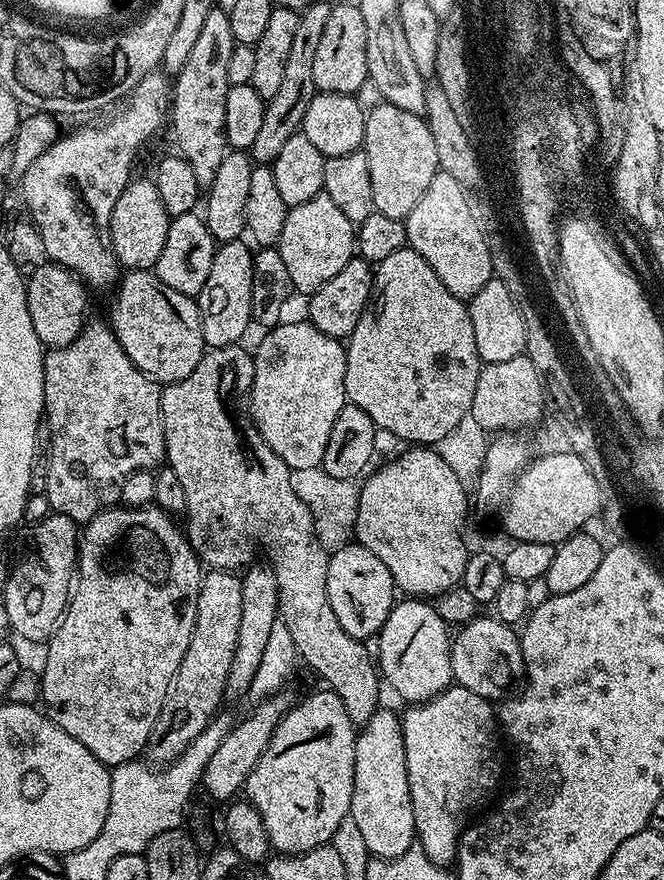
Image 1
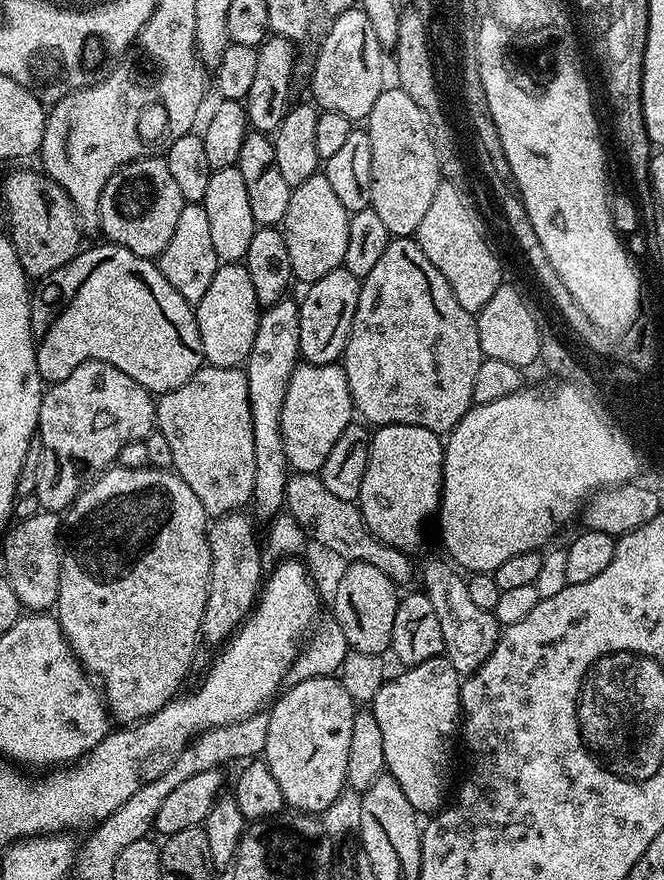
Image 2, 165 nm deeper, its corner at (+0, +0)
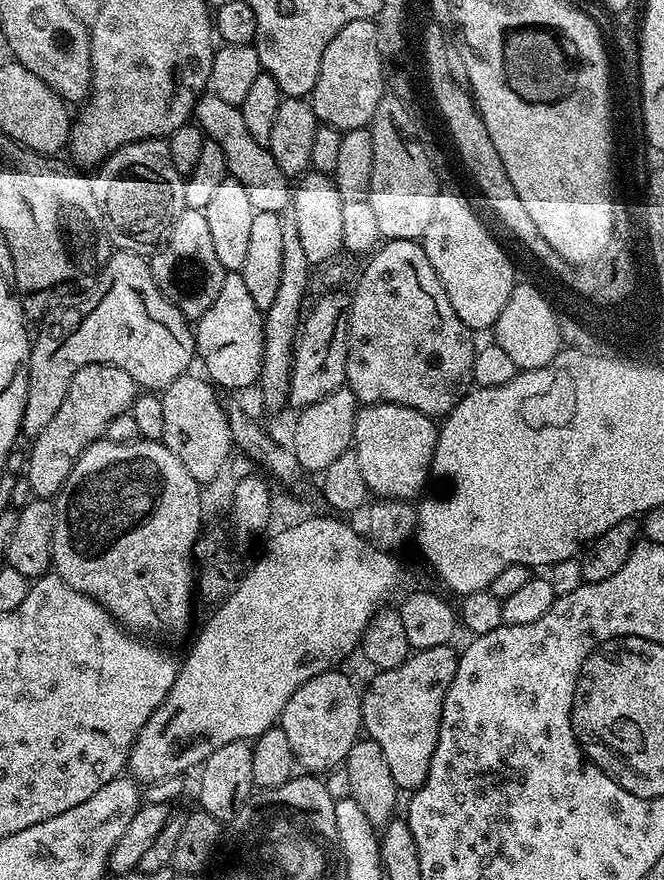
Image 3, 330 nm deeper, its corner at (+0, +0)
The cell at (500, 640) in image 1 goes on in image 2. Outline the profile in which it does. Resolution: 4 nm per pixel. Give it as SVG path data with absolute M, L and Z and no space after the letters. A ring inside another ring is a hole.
M447 559L444 560L426 561L424 569L421 572L419 569L418 580L424 583L423 591L430 598L430 602L434 602L434 610L438 613L444 639L443 655L448 657L456 673L471 674L477 672L490 658L500 640L502 626L496 621L495 612L482 610L482 606L470 599L465 577Z

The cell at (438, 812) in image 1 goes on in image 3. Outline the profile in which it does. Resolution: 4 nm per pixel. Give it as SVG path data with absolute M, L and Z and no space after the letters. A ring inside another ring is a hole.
M452 644L430 646L430 650L413 651L397 668L385 668L375 673L372 685L362 692L362 728L367 739L378 742L382 746L382 755L390 765L390 774L394 774L397 789L411 794L426 782L426 774L430 774L430 758L434 758L434 746L438 746L438 730L442 718L442 702L446 698L446 690L450 690L450 682L454 682L454 670L458 670L460 657Z

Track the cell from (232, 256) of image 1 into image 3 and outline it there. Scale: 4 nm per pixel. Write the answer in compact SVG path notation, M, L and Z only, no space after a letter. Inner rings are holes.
M229 272L222 282L222 291L218 298L210 305L210 310L202 314L202 318L195 321L194 335L196 338L196 354L199 363L204 363L203 371L207 379L217 389L248 388L257 383L262 370L262 354L264 353L264 312L254 302L246 282L242 282L239 272Z

